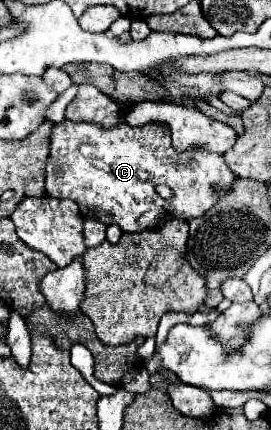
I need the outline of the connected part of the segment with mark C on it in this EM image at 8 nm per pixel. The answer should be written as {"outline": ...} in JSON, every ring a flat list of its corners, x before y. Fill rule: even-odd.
{"outline":[[64,120,54,126,50,140,52,170,46,176,46,194,52,198,70,198,78,204,84,218,94,218,102,224,116,224,122,232,154,230,172,218,198,218,220,200,222,192,214,190,214,186,230,190,236,180,222,154,210,152,208,148,190,148,186,152,174,150,170,128,166,124,144,124,140,128,132,128,126,122,120,122,114,128,104,128,94,122],[160,184,166,184,172,190,172,198,166,200,156,192]]}

